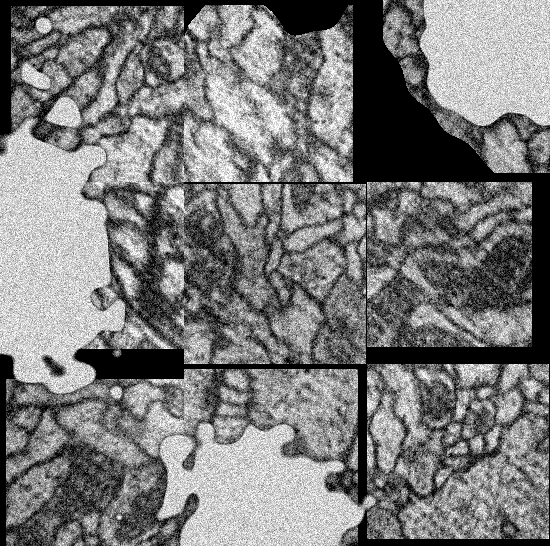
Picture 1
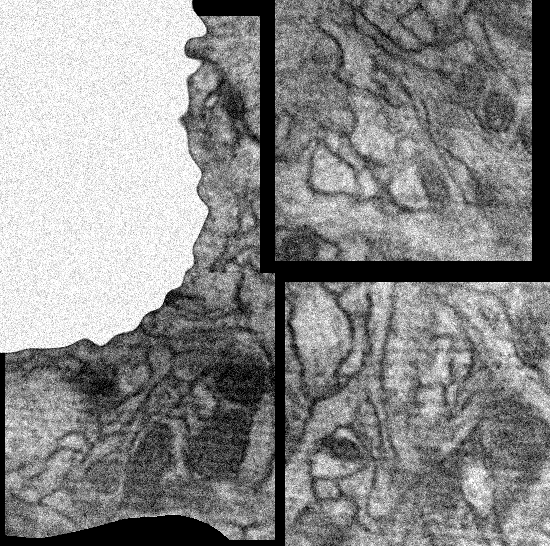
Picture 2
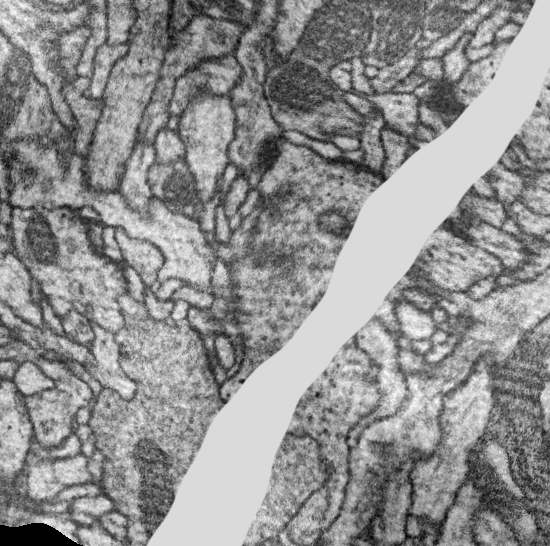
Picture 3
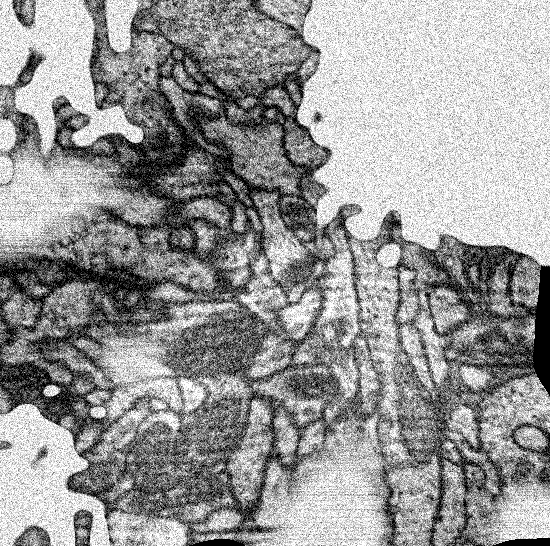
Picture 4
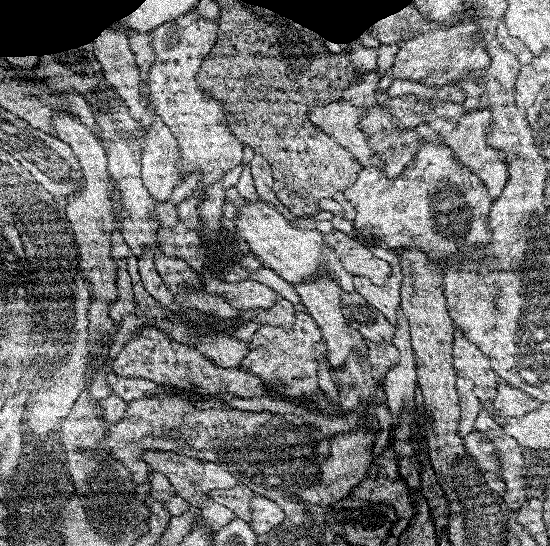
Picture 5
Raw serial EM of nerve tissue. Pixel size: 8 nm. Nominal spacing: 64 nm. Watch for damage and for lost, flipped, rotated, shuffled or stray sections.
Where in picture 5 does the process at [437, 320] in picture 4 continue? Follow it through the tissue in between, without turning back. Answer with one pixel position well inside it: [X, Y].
[511, 402]

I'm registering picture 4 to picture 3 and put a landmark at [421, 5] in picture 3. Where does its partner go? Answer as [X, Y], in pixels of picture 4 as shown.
[130, 481]

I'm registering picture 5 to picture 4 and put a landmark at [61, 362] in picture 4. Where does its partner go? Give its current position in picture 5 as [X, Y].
[137, 465]

